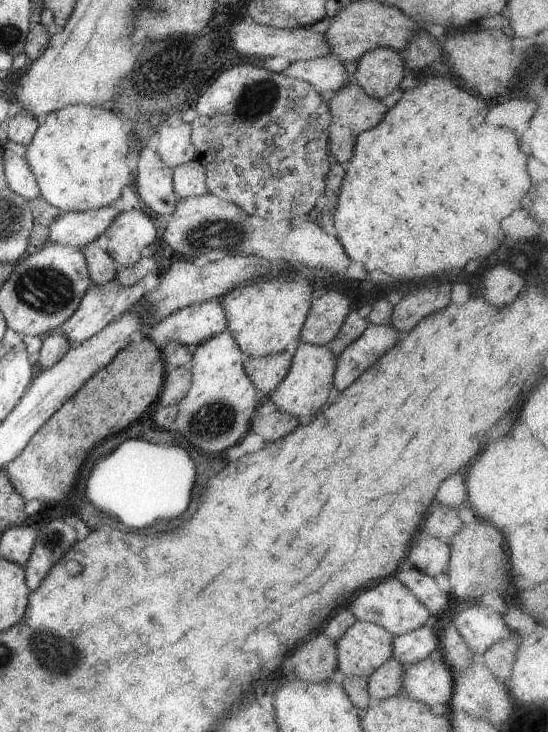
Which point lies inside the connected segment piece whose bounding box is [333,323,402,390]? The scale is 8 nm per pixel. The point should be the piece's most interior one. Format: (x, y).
(362, 353)

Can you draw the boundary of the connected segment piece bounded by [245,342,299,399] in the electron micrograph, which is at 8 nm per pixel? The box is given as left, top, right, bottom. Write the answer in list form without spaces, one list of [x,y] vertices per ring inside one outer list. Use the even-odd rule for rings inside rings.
[[[299,342],[291,343],[283,352],[276,355],[266,357],[247,356],[245,372],[252,380],[262,399],[267,399],[286,377],[298,344]]]

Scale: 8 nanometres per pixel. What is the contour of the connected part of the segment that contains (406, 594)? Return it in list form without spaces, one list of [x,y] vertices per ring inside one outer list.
[[[394,576],[378,581],[362,590],[358,596],[350,600],[348,606],[357,621],[367,621],[390,632],[393,636],[402,635],[424,627],[431,616],[428,608],[419,603],[416,596],[401,584]]]

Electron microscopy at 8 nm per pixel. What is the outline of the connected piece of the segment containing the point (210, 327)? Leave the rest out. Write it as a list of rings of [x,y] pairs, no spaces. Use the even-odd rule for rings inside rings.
[[[220,299],[183,307],[146,330],[145,336],[158,348],[170,342],[196,346],[227,331]]]

